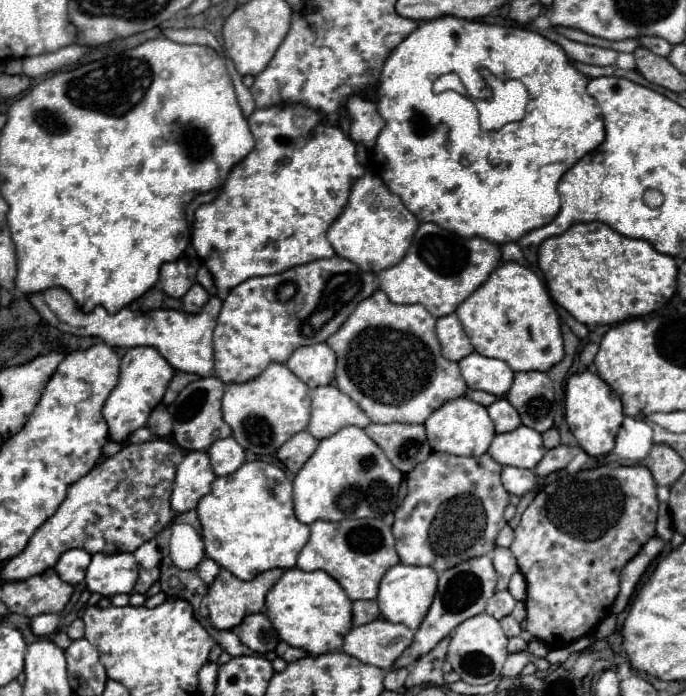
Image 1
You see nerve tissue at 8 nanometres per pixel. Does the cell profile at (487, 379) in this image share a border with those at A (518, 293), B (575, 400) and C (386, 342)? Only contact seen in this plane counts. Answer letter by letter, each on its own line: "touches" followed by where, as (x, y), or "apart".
A: touches (495, 358)
B: apart
C: touches (462, 376)

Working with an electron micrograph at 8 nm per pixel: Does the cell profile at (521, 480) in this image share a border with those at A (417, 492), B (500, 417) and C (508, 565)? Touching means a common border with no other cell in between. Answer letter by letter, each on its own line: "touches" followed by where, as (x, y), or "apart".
A: touches (502, 483)
B: apart
C: apart

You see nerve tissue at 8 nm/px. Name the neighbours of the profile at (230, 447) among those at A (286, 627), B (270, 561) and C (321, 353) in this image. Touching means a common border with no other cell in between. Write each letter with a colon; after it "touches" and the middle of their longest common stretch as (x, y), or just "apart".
A: apart
B: touches (231, 472)
C: apart

